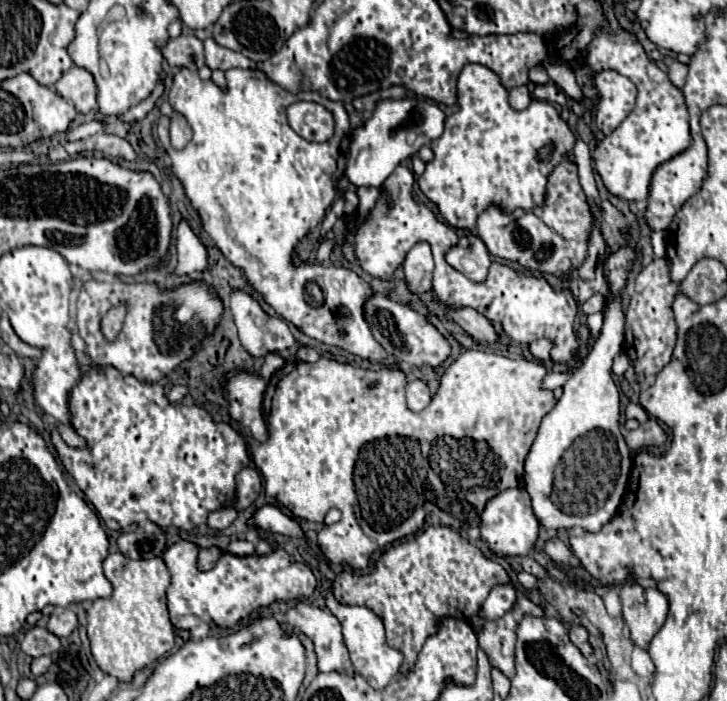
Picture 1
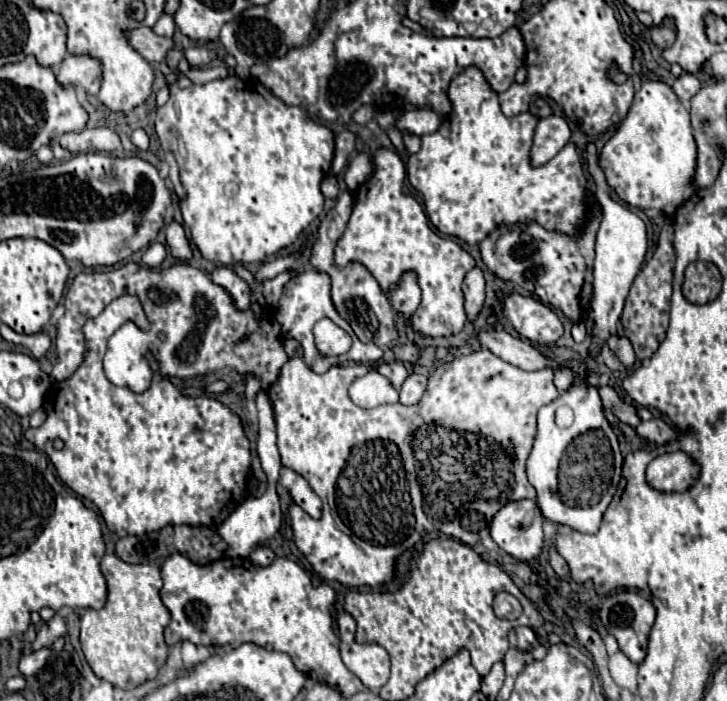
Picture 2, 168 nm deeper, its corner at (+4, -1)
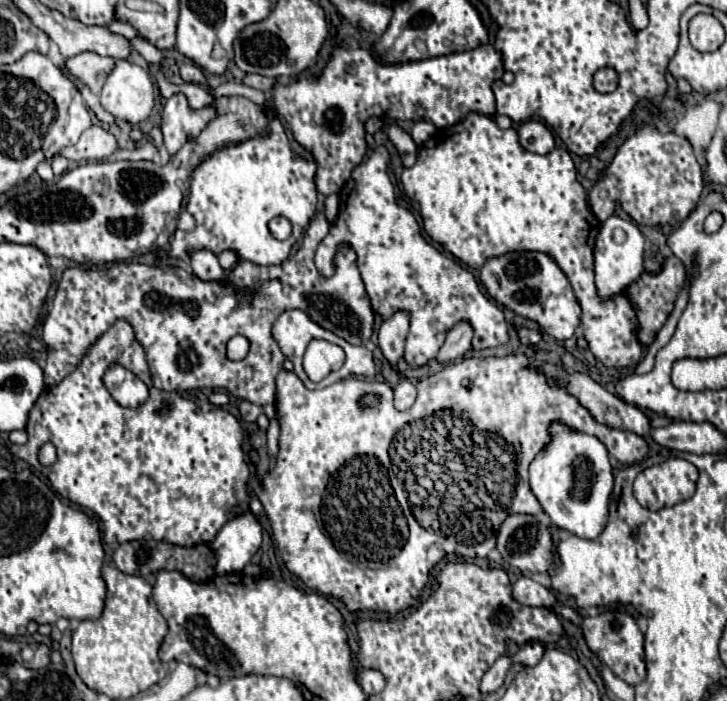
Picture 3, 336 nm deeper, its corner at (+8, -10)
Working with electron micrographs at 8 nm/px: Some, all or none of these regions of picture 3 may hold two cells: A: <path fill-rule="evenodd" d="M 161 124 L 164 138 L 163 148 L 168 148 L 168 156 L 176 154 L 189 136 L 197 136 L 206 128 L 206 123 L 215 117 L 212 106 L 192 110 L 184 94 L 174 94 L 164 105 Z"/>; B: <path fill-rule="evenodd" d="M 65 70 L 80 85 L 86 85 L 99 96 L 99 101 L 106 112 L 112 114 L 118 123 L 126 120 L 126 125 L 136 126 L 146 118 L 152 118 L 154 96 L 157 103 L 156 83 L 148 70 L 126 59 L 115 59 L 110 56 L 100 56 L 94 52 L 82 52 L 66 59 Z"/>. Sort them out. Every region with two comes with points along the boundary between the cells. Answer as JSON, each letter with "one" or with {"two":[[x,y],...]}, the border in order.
{"A":"one","B":{"two":[[116,59],[106,77],[98,95]]}}

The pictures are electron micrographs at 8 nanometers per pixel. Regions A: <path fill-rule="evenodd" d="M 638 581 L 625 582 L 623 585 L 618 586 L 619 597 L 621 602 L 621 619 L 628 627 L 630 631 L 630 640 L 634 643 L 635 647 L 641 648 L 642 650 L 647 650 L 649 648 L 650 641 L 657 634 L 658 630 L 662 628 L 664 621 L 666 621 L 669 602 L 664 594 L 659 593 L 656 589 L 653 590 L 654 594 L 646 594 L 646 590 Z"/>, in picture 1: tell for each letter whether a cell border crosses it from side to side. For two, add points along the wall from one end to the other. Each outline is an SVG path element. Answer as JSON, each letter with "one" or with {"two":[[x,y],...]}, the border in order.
{"A":"one"}

